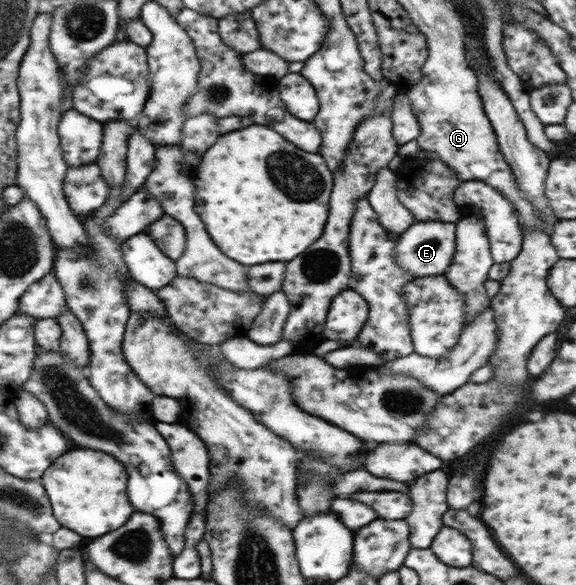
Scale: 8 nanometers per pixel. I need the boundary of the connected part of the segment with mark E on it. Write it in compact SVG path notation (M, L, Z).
M415 221L409 229L400 234L395 245L395 262L411 272L416 278L423 276L443 276L449 269L455 255L456 223L440 221Z

